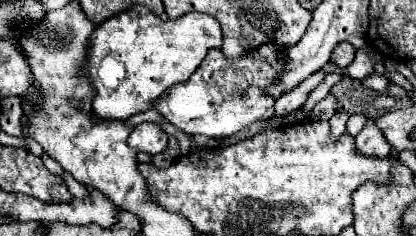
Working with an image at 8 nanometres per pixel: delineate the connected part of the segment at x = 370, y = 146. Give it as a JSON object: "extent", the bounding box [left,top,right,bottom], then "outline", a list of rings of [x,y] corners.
{"extent":[354,122,390,158],"outline":[[[366,122],[364,130],[354,138],[356,152],[368,158],[384,158],[390,154],[390,144],[386,144],[386,138],[382,138],[382,132],[378,132],[370,122]]]}

